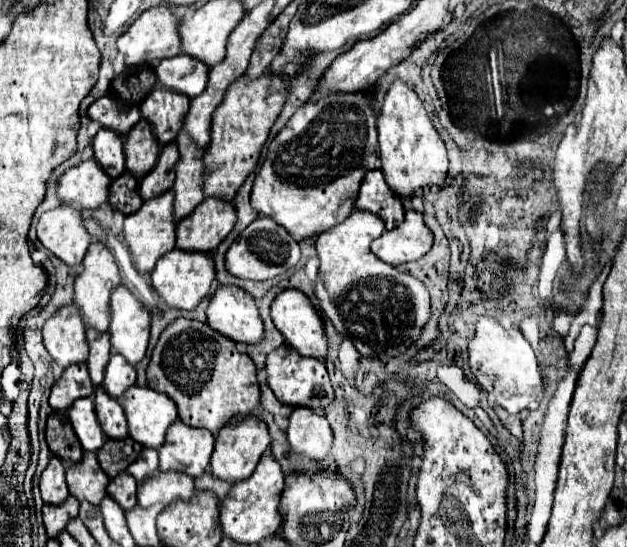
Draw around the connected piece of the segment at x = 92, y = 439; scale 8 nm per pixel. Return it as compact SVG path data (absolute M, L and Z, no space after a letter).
M92 397L76 399L76 403L68 409L68 417L86 451L98 451L104 445L106 435L98 423Z

